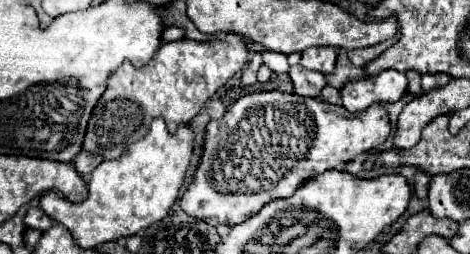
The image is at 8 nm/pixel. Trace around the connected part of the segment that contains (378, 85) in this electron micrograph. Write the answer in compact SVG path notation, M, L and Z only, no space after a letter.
M384 70L376 76L366 76L360 80L350 80L340 90L342 104L350 112L366 110L370 104L396 102L406 92L408 80L398 70Z

